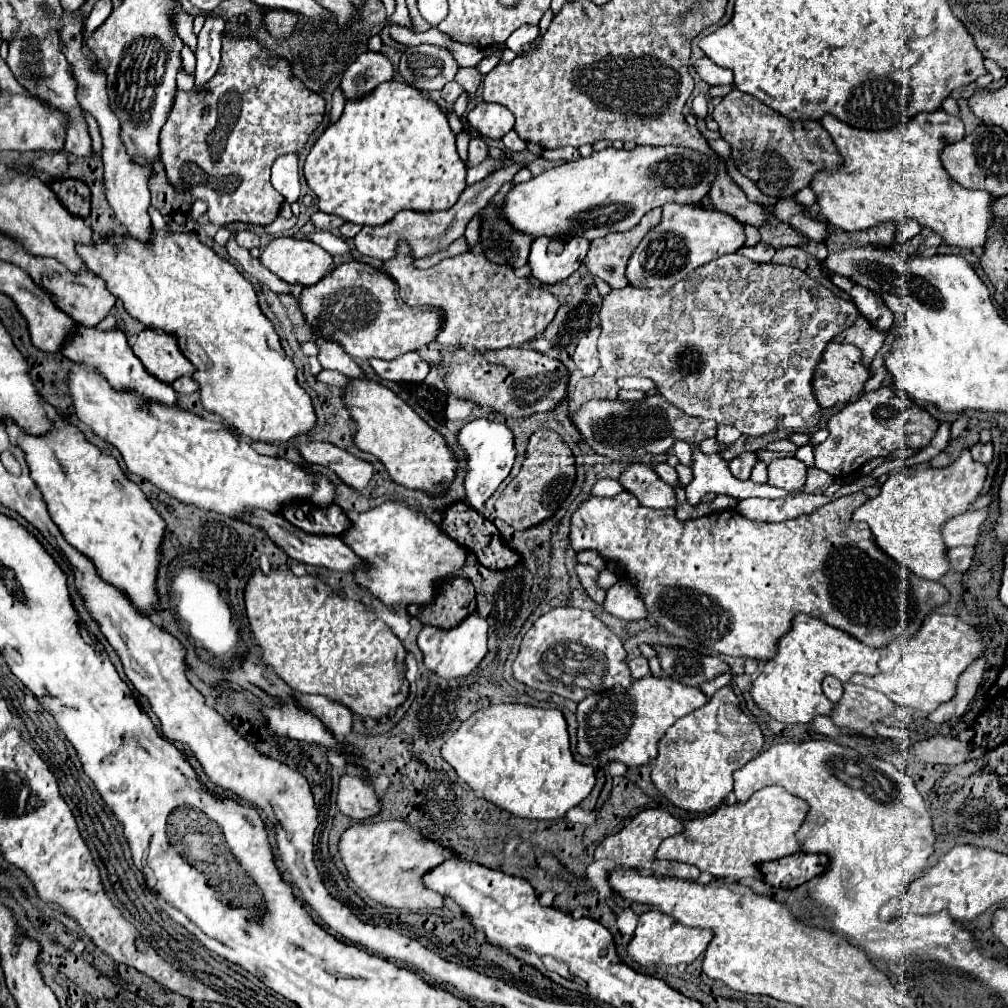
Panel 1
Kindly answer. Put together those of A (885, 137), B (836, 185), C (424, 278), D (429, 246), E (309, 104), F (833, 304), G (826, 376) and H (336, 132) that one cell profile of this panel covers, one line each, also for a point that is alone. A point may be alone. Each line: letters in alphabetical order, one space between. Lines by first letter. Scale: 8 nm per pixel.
A B
C
D
E
F
G
H

